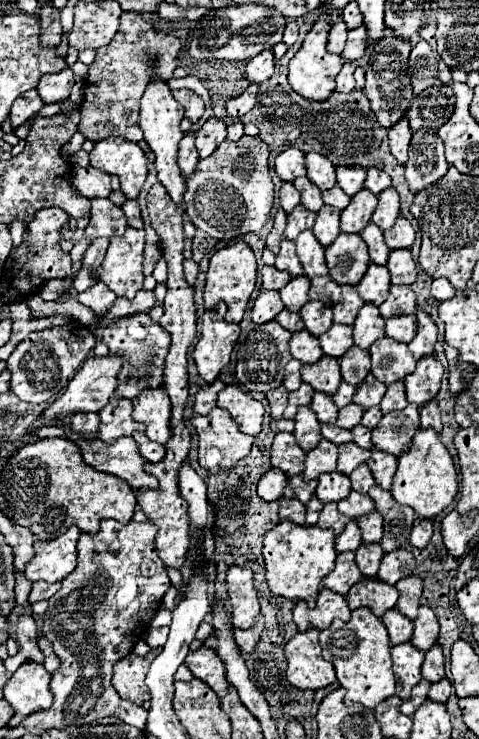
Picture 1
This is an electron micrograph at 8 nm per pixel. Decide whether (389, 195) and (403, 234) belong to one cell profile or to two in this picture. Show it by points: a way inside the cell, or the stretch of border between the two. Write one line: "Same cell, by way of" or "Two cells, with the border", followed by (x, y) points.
Two cells, with the border (384, 231), (388, 230), (389, 228), (392, 228), (400, 215)

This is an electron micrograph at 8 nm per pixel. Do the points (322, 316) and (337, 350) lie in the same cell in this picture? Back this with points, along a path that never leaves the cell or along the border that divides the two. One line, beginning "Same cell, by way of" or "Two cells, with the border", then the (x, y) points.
Two cells, with the border (318, 337), (321, 336), (321, 334), (327, 332), (327, 330), (329, 330), (329, 328), (331, 328), (331, 326), (333, 326), (334, 323)

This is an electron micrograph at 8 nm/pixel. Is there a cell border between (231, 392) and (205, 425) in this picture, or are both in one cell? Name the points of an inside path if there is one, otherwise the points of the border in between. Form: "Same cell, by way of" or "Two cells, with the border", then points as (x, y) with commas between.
Two cells, with the border (216, 407), (226, 410), (231, 415), (231, 418), (237, 422), (241, 432), (254, 437)

